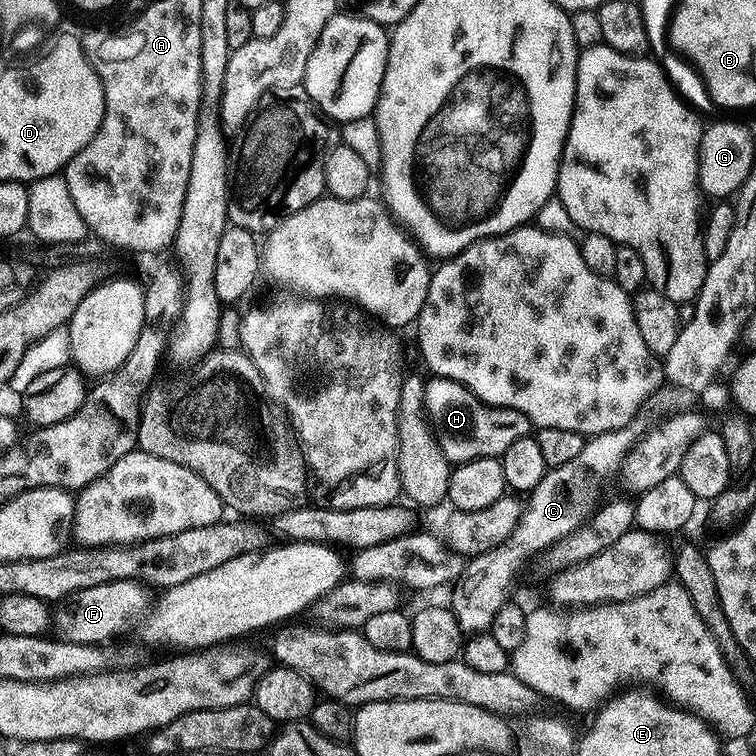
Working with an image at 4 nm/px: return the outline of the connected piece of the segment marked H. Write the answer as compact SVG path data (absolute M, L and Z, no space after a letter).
M432 376L425 383L422 411L436 447L452 466L478 458L499 458L513 442L529 435L534 428L526 414L518 410L490 406L479 400L465 384L441 376Z

